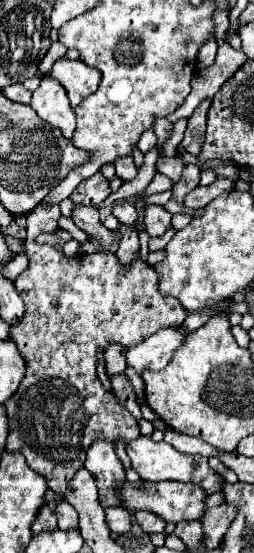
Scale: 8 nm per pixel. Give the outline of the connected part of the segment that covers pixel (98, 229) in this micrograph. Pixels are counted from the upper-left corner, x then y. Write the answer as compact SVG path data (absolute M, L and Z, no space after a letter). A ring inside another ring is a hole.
M76 206L74 214L72 214L74 224L84 230L88 234L88 238L94 238L102 250L110 250L110 246L114 244L114 232L108 230L100 218L98 218L98 210L92 206Z

